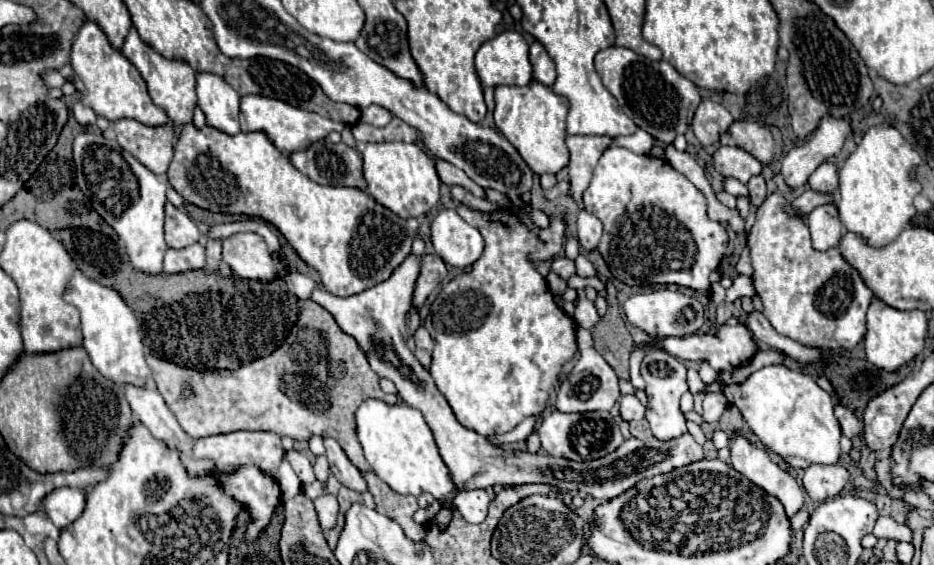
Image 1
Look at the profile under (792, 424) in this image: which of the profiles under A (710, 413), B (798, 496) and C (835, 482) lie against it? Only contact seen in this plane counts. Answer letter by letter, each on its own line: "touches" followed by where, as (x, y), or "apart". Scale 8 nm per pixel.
A: touches (726, 398)
B: touches (766, 448)
C: touches (822, 464)

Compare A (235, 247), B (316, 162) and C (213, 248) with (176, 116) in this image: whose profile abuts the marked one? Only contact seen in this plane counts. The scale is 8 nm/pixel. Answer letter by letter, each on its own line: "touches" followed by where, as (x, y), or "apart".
A: apart
B: apart
C: apart

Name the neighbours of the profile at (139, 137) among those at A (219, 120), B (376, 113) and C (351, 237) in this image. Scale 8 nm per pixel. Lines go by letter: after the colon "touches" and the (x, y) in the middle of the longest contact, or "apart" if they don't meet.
A: apart
B: apart
C: touches (173, 153)

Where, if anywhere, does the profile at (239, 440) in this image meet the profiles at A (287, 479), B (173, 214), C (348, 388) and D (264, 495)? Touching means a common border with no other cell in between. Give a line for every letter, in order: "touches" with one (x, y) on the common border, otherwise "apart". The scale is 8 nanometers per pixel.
A: touches (278, 466)
B: apart
C: touches (241, 429)
D: touches (266, 474)

